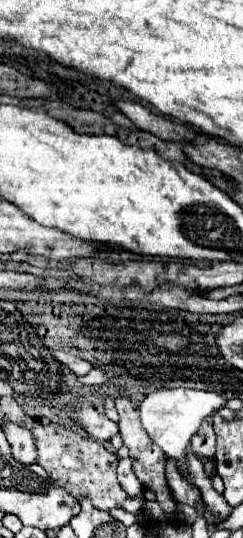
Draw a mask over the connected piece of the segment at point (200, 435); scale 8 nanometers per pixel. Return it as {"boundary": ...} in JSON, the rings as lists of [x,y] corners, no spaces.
{"boundary":[[[204,420],[200,430],[196,432],[196,436],[190,442],[194,456],[198,456],[200,460],[210,460],[214,456],[216,450],[216,436],[214,436],[214,428],[210,424],[210,420]]]}

